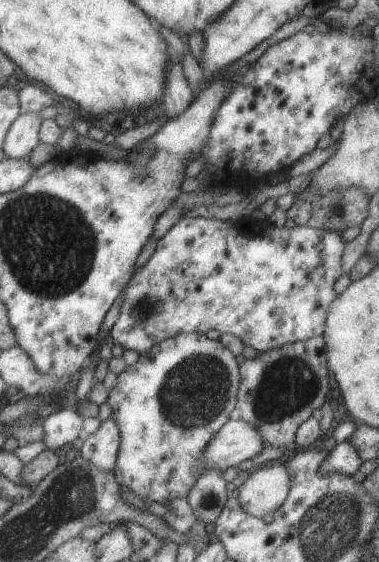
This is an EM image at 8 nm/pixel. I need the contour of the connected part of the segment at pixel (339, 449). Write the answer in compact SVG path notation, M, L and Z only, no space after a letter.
M348 441L337 443L331 448L320 463L320 470L323 475L338 473L342 476L352 477L358 467L362 464L352 445Z

